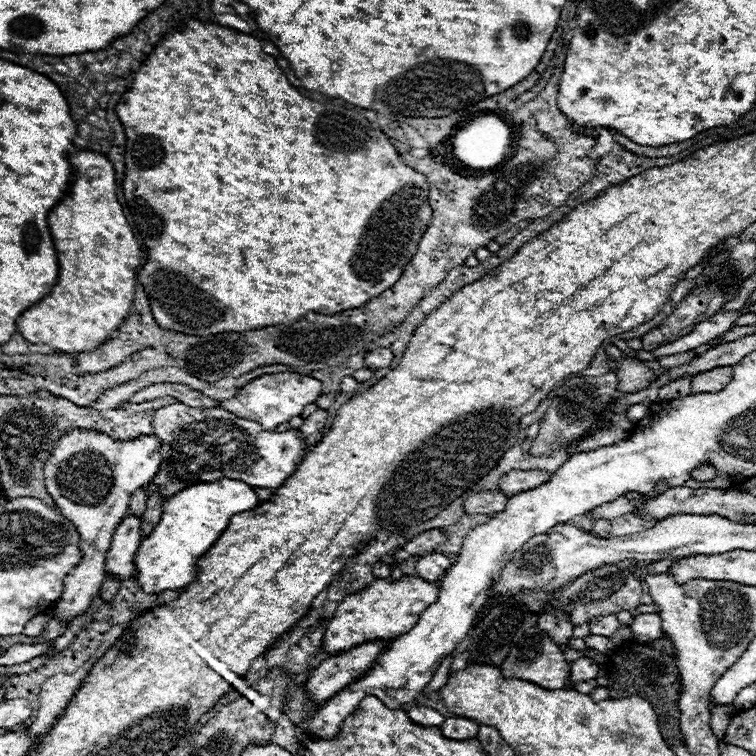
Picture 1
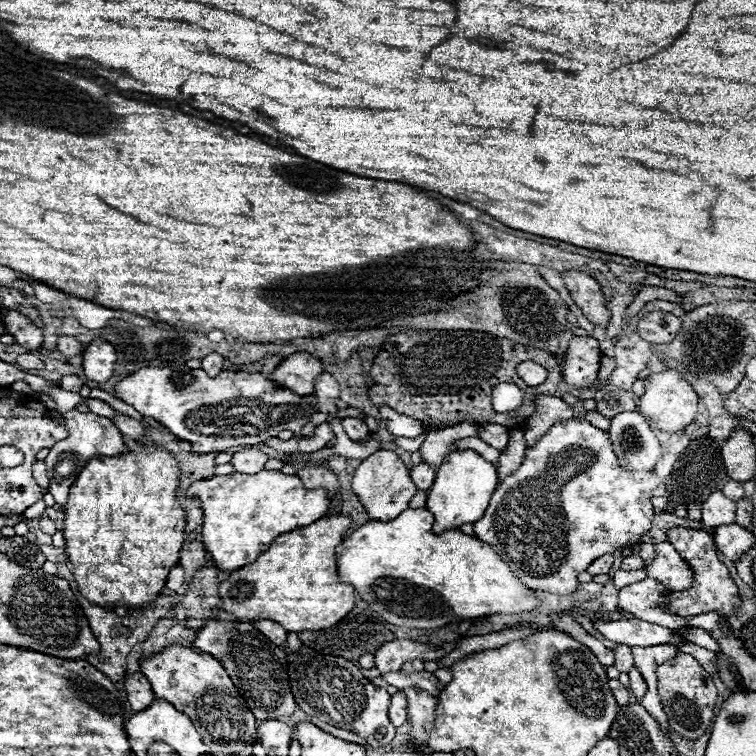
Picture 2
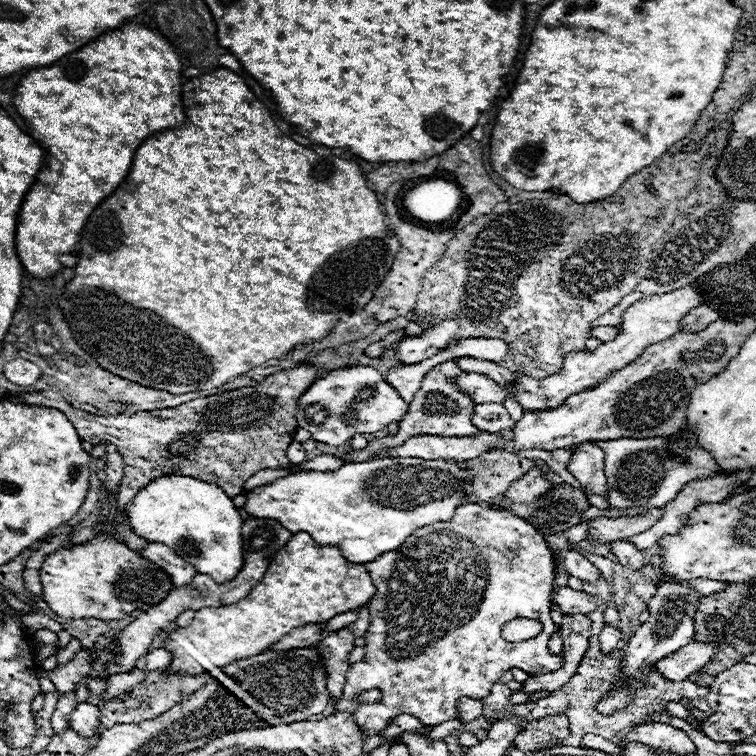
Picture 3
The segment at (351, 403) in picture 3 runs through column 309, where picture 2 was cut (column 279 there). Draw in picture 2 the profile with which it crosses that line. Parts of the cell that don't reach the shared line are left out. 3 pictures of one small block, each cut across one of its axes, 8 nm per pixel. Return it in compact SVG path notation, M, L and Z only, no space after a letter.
M186 366L176 368L140 368L138 372L126 376L114 386L114 396L122 402L134 406L142 416L154 418L160 424L168 426L168 430L180 438L192 442L192 452L222 452L232 446L252 446L262 444L266 438L276 436L282 430L292 430L300 436L302 426L308 418L318 412L316 396L298 396L286 388L274 386L274 382L262 374L246 374L246 372L220 372L210 378L202 368L190 370Z

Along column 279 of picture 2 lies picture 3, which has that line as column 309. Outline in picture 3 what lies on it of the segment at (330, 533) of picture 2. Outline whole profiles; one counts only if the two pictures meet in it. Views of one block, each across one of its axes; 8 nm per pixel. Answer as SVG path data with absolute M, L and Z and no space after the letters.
M298 532L278 554L274 554L274 562L270 560L264 578L244 600L218 608L202 608L186 628L164 634L162 646L172 656L166 672L198 676L204 674L204 670L208 672L208 668L222 668L234 660L262 654L292 628L314 622L320 624L340 612L356 610L368 604L374 592L376 588L364 564L348 562L336 546L316 546L306 532Z

